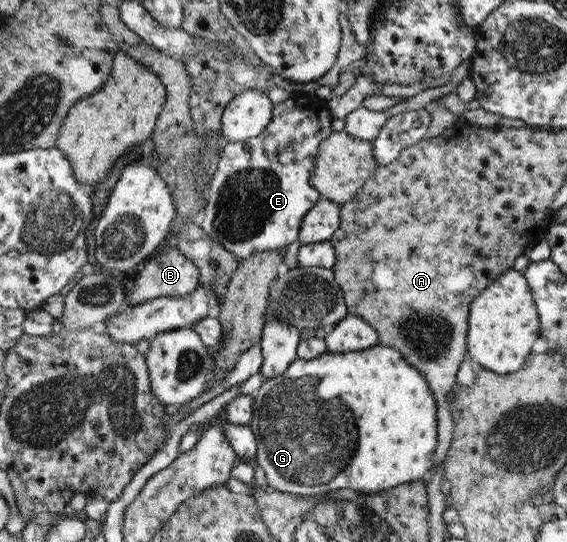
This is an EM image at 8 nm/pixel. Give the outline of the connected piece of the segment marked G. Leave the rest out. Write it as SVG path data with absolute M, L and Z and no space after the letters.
M377 344L365 350L346 353L331 353L327 351L325 354L320 354L311 360L303 360L297 357L289 366L283 374L278 374L277 378L263 380L257 396L254 397L253 418L248 424L258 443L256 452L257 464L264 470L269 487L281 492L293 493L300 497L309 497L317 500L327 498L328 494L336 493L339 489L353 489L366 495L379 495L382 490L424 479L431 472L433 466L435 466L437 449L437 416L435 416L437 406L435 406L435 394L432 391L432 387L429 386L428 379L420 373L420 370L417 370L416 367L410 364L400 351Z

